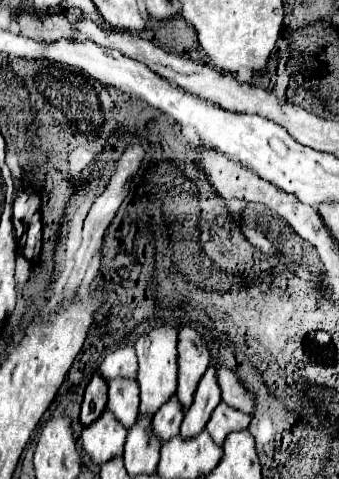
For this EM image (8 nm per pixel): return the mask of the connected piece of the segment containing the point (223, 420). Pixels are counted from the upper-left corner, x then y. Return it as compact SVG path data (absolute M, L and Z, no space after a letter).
M222 401L214 409L214 413L212 413L206 429L210 431L210 435L216 441L216 445L222 445L224 443L224 437L228 433L246 429L248 423L250 423L250 415L244 415L238 409L232 409L230 405L224 405L224 401Z

